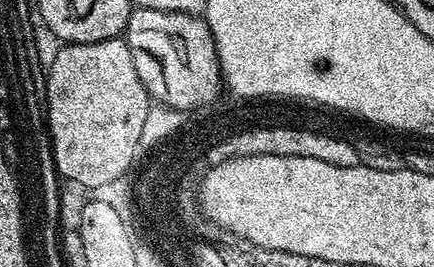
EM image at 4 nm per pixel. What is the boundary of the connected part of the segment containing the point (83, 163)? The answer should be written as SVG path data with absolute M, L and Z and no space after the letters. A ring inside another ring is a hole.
M117 37L107 41L97 41L96 43L66 43L61 46L62 50L54 57L54 62L50 65L50 74L46 77L46 87L44 83L44 109L48 114L48 132L53 146L54 163L60 167L63 178L85 179L85 185L90 191L96 191L102 185L102 181L97 175L101 169L106 169L106 173L112 180L118 181L130 169L130 164L134 161L134 156L140 153L140 131L144 128L144 118L148 116L148 111L152 104L151 97L136 73L135 64L132 61L132 54L126 42Z

